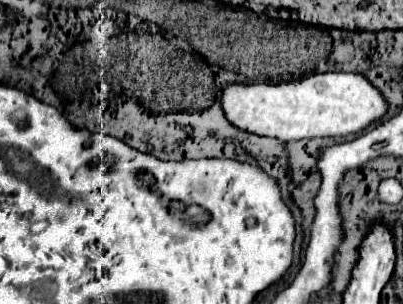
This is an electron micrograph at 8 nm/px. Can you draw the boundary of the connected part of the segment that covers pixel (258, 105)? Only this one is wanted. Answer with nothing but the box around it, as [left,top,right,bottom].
[221,72,387,142]

